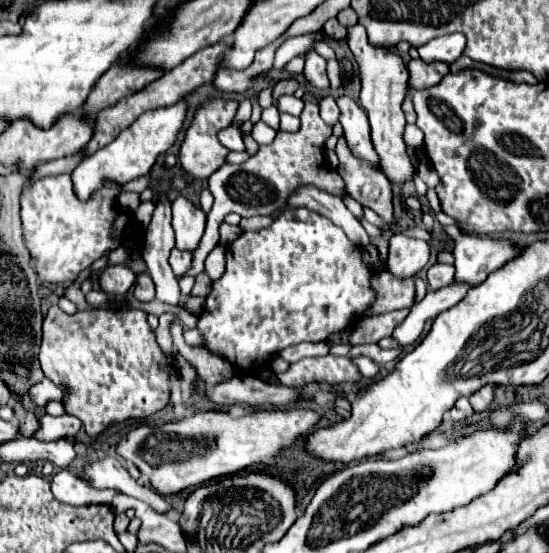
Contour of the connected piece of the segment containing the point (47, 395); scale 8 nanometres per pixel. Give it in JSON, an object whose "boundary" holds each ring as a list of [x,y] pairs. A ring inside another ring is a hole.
{"boundary":[[[43,379],[41,383],[37,383],[35,387],[29,389],[29,397],[31,397],[33,405],[39,409],[47,407],[49,401],[63,403],[63,395],[67,395],[67,387],[55,387],[55,383],[51,383],[51,379]]]}

